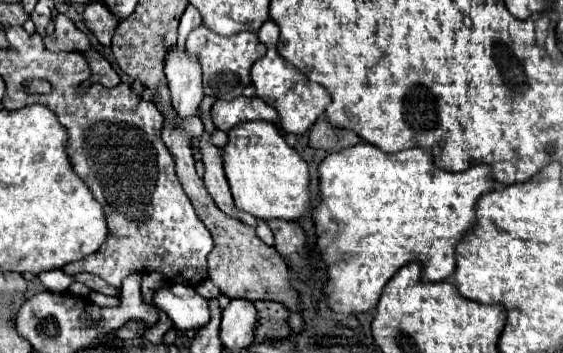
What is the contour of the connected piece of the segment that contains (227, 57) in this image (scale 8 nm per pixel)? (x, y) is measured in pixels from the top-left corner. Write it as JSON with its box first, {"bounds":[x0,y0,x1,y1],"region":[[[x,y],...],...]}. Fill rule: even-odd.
{"bounds":[186,25,266,101],"region":[[[200,25],[198,29],[194,29],[188,35],[186,51],[200,61],[204,93],[210,97],[216,97],[216,99],[226,99],[226,101],[242,95],[242,91],[250,83],[250,67],[266,55],[266,47],[258,41],[256,33],[242,31],[242,33],[236,33],[230,37],[222,37],[204,25]]]}

